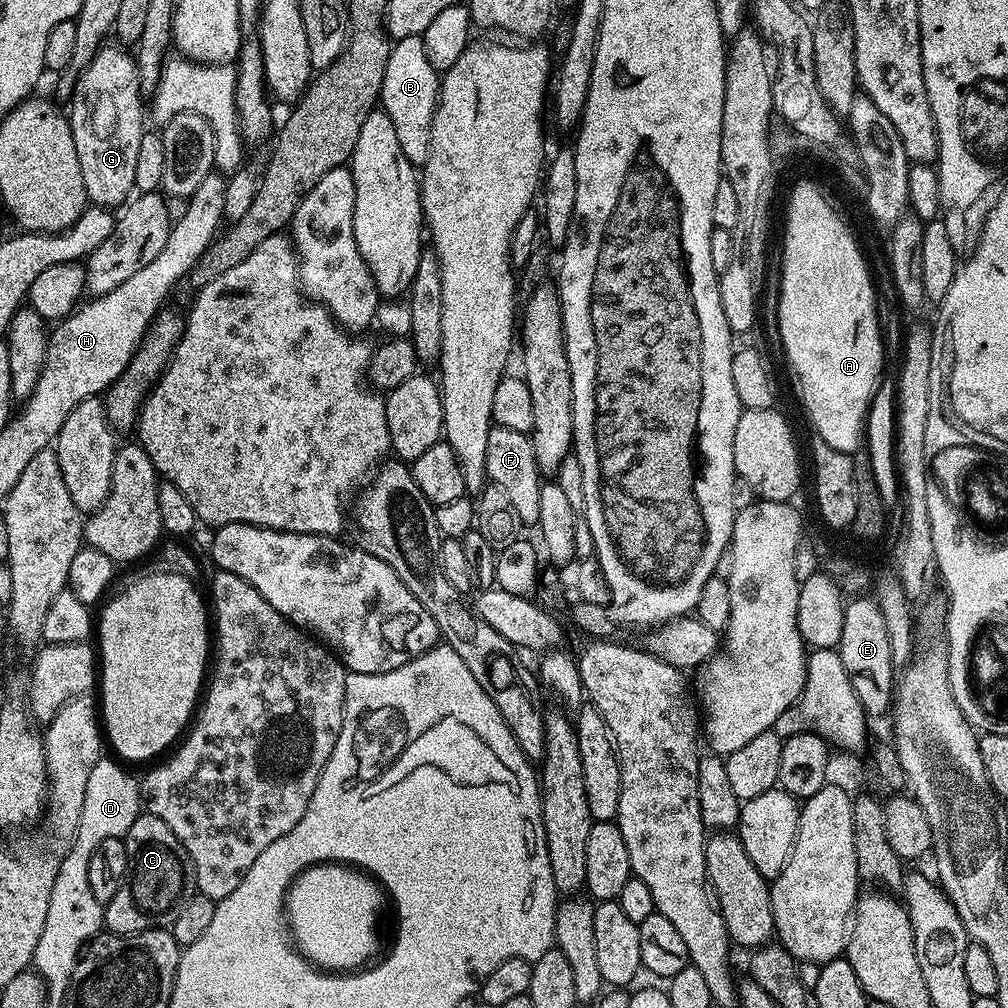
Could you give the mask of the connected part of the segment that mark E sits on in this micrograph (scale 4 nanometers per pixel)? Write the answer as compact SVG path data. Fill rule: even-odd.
M852 598L845 603L838 651L842 666L846 666L850 686L854 686L854 694L858 694L858 702L862 702L869 717L875 718L883 712L885 715L894 703L894 669L890 654L890 634L886 634L882 610L876 605L875 599L864 599Z

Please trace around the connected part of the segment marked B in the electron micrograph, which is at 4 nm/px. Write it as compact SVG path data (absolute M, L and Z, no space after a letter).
M423 36L402 38L392 44L378 104L386 114L390 114L390 122L394 122L402 154L417 166L424 165L430 158L430 130L436 99L440 96L441 79L441 73L436 72L434 66L430 66L430 58L426 58Z

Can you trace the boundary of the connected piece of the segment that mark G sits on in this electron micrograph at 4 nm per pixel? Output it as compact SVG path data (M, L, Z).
M105 43L76 77L72 109L67 109L66 115L74 134L74 150L78 150L78 166L82 166L82 182L86 182L93 205L112 210L133 195L138 148L146 131L146 102L142 99L133 53L119 43Z

